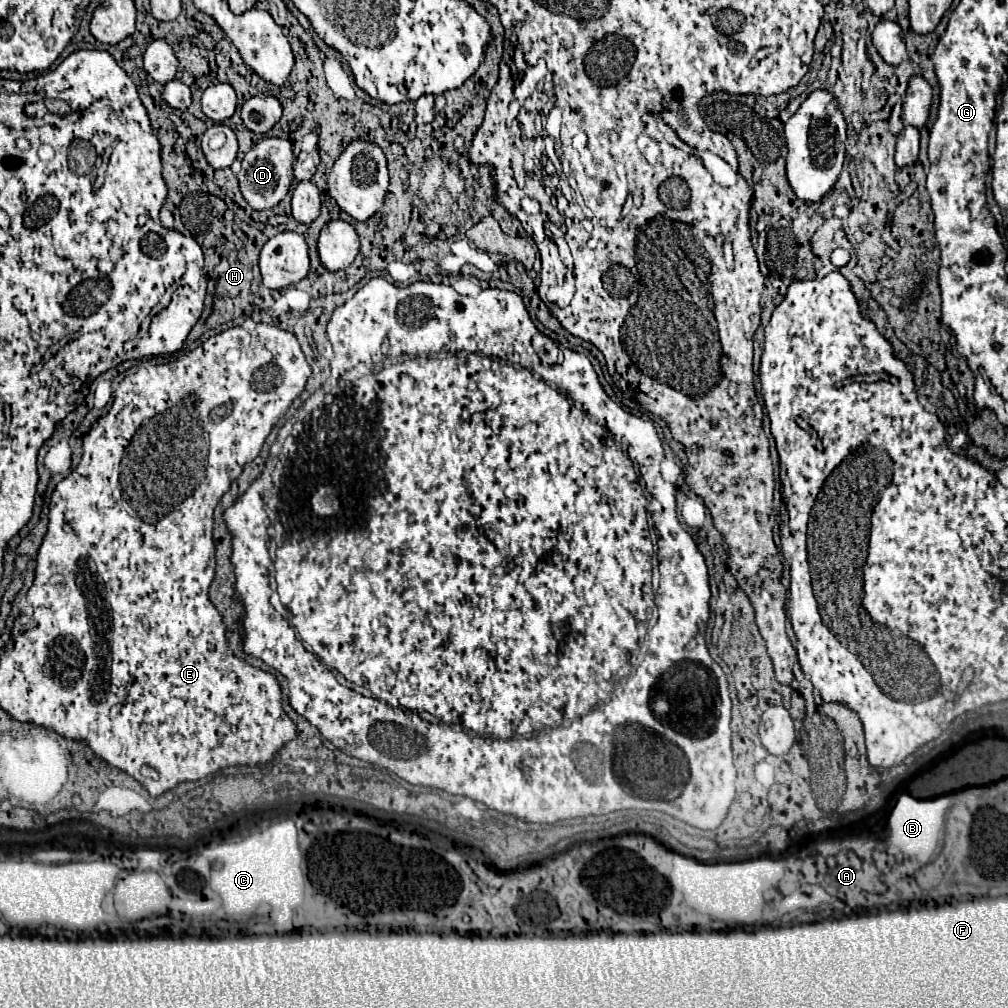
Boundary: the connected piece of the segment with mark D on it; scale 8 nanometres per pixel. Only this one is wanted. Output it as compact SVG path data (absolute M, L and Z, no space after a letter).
M264 138L260 140L242 160L242 168L238 172L238 182L242 196L254 210L268 210L274 208L290 190L292 184L292 144L284 138Z

